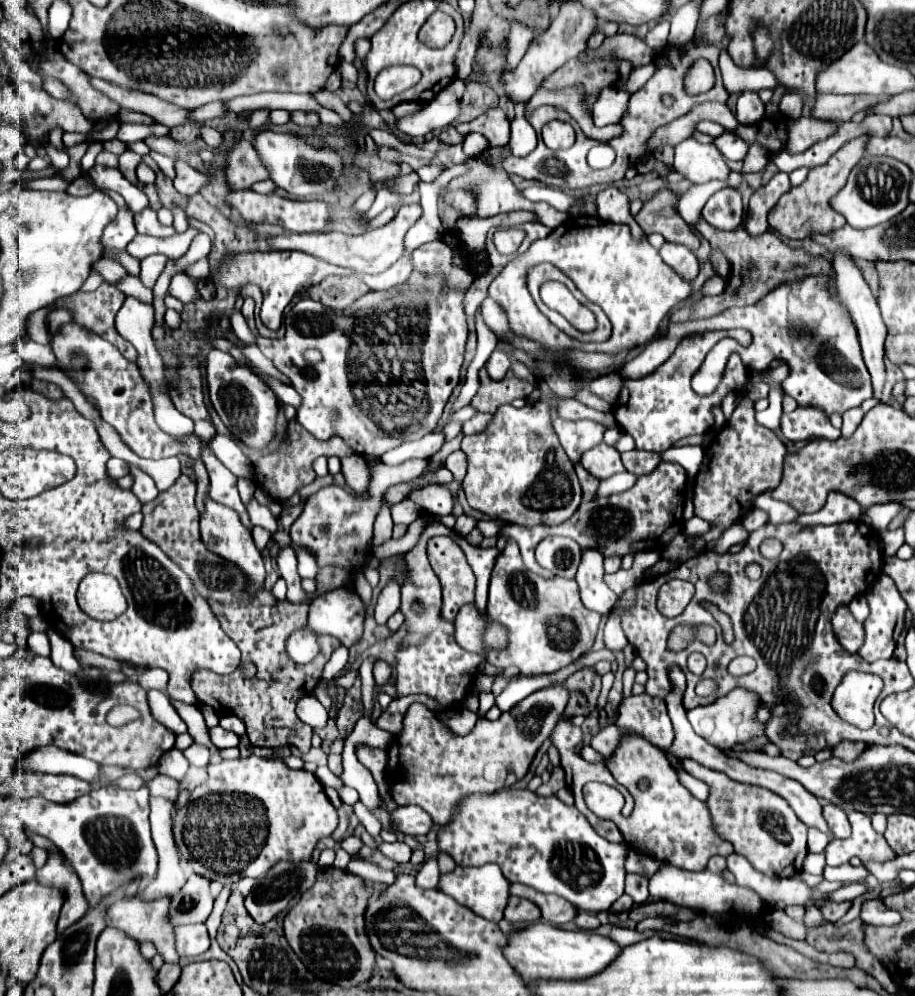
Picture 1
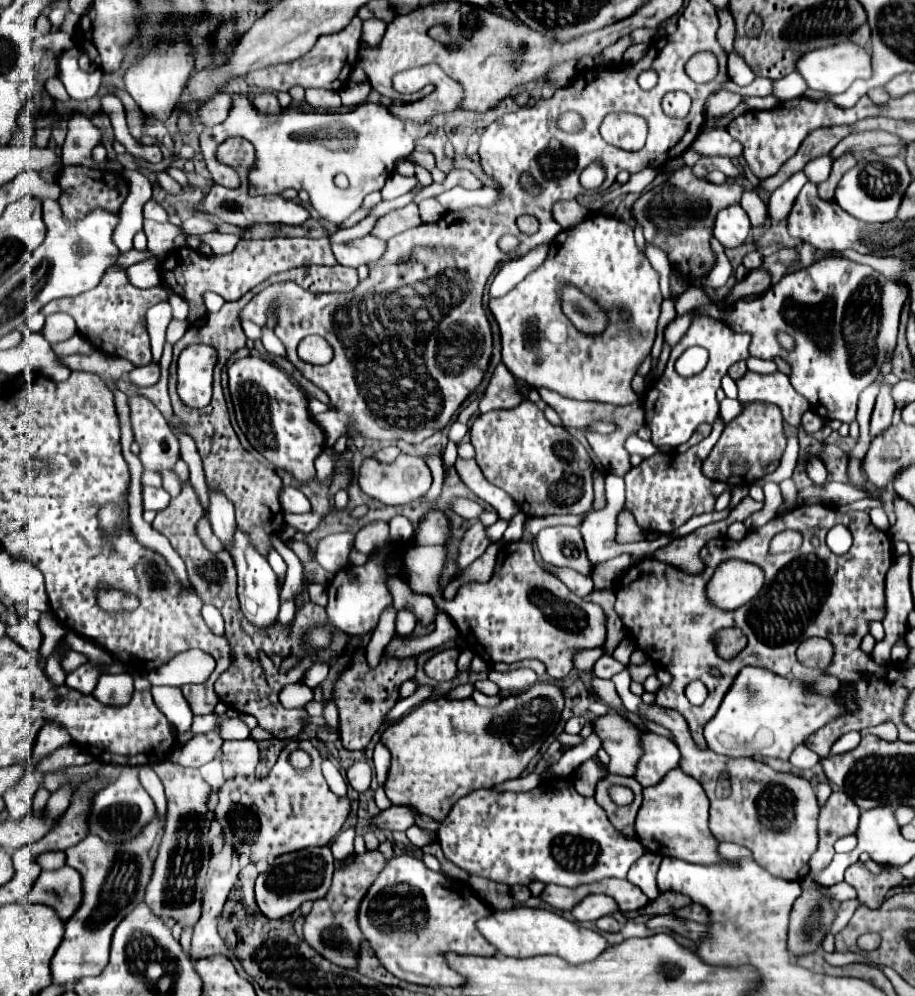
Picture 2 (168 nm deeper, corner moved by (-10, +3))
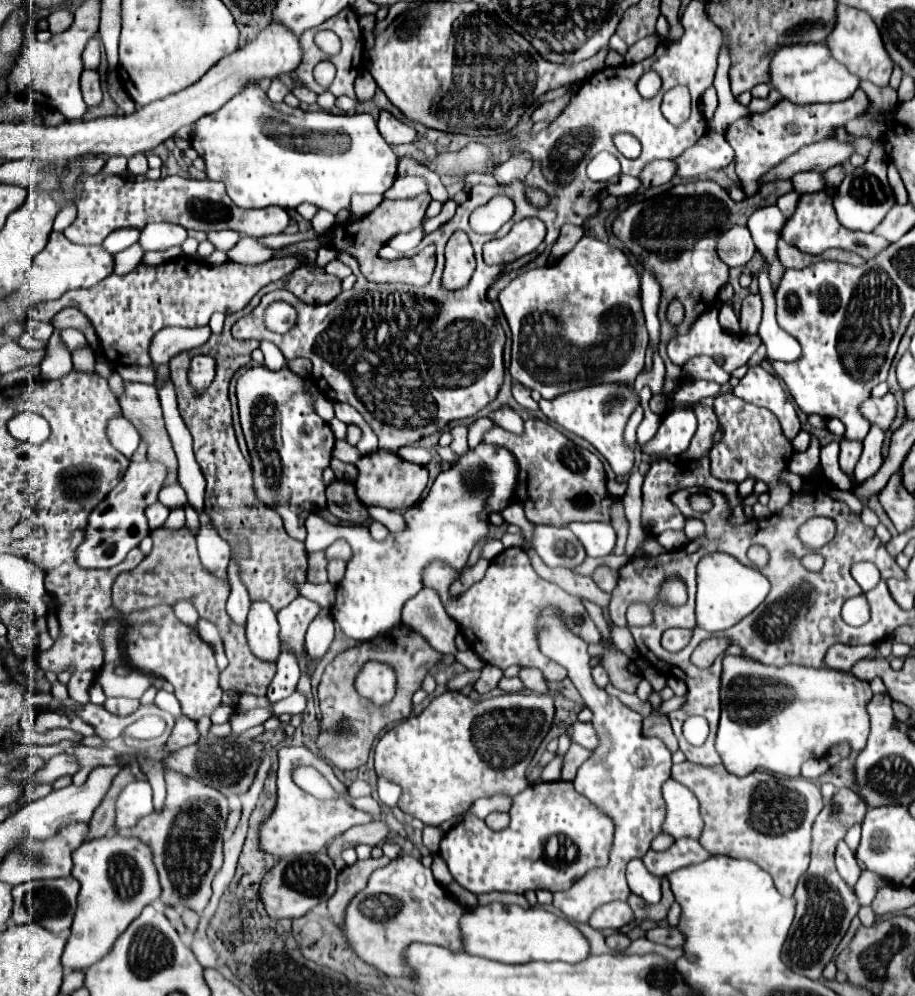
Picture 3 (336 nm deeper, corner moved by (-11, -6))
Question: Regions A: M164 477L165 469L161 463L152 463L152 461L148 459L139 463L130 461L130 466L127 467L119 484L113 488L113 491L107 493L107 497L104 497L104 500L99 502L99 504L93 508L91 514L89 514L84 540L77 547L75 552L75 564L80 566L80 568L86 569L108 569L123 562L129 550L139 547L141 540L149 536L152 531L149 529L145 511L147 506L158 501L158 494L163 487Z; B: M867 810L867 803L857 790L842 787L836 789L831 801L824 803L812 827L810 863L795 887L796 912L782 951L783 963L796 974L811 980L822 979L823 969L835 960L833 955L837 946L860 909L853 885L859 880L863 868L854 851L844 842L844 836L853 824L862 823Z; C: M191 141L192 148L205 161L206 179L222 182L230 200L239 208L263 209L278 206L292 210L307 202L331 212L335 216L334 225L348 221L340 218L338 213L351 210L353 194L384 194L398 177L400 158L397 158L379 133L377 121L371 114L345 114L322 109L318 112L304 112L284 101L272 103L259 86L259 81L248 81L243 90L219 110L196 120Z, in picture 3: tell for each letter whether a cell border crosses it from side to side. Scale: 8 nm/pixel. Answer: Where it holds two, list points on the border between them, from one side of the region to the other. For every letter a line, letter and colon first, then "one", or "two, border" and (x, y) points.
A: one
B: two, border (843, 839), (834, 847), (834, 866), (836, 871), (852, 886)
C: one

